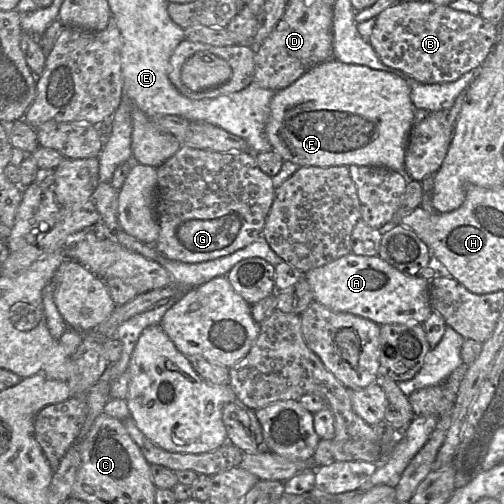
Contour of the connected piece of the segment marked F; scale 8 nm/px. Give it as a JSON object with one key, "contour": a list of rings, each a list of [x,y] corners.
{"contour":[[[331,58],[307,70],[300,78],[284,89],[276,91],[270,102],[269,118],[266,124],[266,135],[274,152],[278,153],[283,161],[290,161],[299,167],[316,166],[374,166],[385,167],[400,172],[407,177],[405,172],[405,155],[409,134],[414,126],[415,106],[411,101],[411,90],[407,82],[398,75],[390,72],[372,69],[365,65],[347,64],[338,59]]]}

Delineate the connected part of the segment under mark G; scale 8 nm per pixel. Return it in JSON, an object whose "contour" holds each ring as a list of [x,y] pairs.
{"contour":[[[185,145],[157,168],[157,191],[160,233],[154,247],[170,260],[190,264],[227,256],[253,243],[263,235],[275,196],[272,177],[258,167],[252,152],[216,152]]]}

